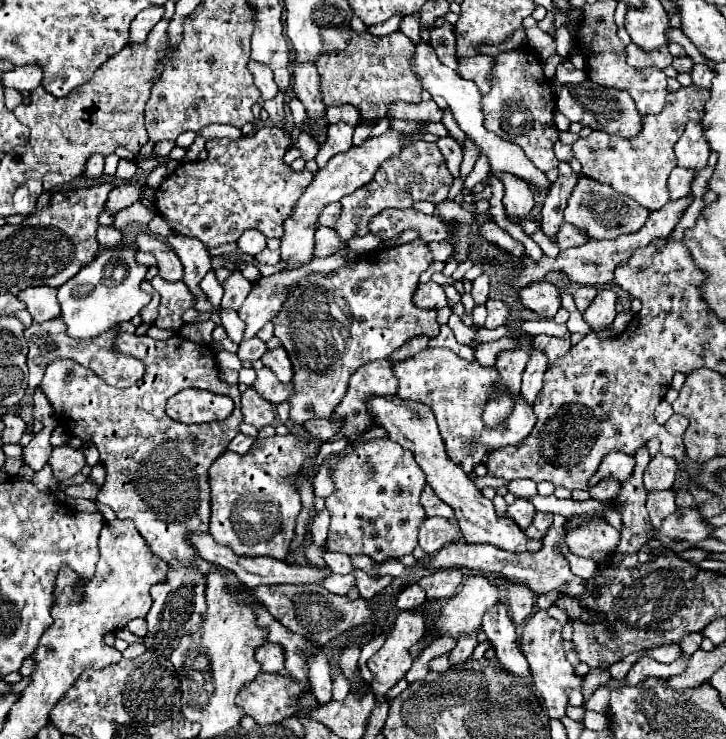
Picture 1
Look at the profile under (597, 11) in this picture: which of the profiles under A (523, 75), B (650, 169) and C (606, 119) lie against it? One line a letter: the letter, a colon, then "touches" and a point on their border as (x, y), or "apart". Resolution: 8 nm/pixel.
A: apart
B: touches (661, 110)
C: touches (619, 90)

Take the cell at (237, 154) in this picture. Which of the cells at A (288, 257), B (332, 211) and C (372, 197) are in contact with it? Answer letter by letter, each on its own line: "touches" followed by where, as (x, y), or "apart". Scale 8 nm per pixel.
A: touches (294, 205)
B: apart
C: apart

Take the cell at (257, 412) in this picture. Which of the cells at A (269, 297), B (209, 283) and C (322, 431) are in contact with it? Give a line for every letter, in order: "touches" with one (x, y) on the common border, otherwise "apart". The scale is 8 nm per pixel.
A: apart
B: apart
C: apart

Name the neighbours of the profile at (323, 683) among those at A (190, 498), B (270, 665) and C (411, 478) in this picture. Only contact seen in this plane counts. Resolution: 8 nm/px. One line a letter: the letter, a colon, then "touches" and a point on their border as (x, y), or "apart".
A: touches (308, 681)
B: apart
C: apart

